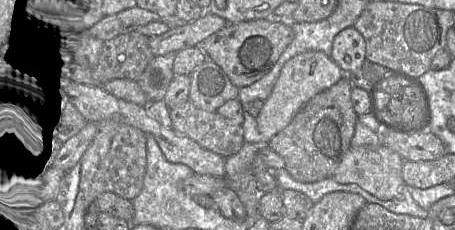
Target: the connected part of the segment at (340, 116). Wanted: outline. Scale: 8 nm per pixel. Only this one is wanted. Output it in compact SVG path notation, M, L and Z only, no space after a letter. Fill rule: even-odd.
M348 76L313 97L291 123L269 141L269 147L285 162L291 177L302 183L313 183L332 176L351 147L358 115L352 100L352 83Z

